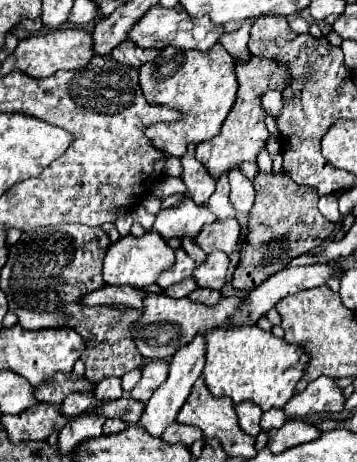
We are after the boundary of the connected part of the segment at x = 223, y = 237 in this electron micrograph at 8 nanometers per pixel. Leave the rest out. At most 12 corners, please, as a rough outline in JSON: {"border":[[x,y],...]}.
{"border":[[233,217],[203,225],[195,241],[205,253],[229,255],[239,241]]}

